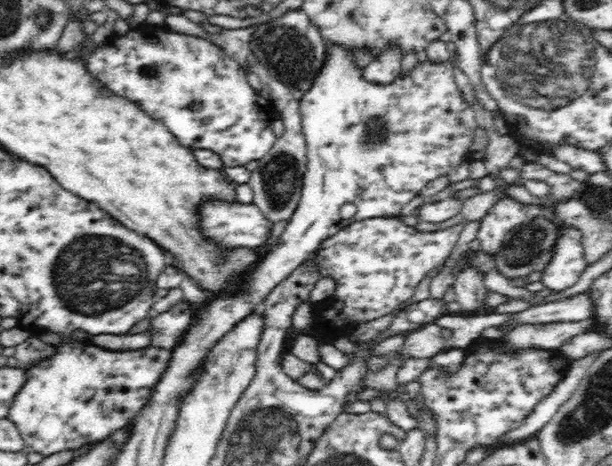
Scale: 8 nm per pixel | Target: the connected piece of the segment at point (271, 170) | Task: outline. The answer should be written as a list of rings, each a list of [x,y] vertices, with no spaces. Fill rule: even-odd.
[[[259,62],[254,67],[256,74],[264,88],[269,90],[271,104],[276,110],[275,114],[284,124],[284,133],[276,137],[276,143],[269,150],[269,153],[258,160],[258,166],[250,172],[249,186],[252,188],[253,200],[257,208],[264,214],[264,217],[271,222],[285,222],[289,220],[300,201],[302,191],[303,173],[306,169],[307,150],[306,140],[302,133],[302,124],[299,110],[299,101],[291,95],[291,89],[271,76],[267,69]]]

